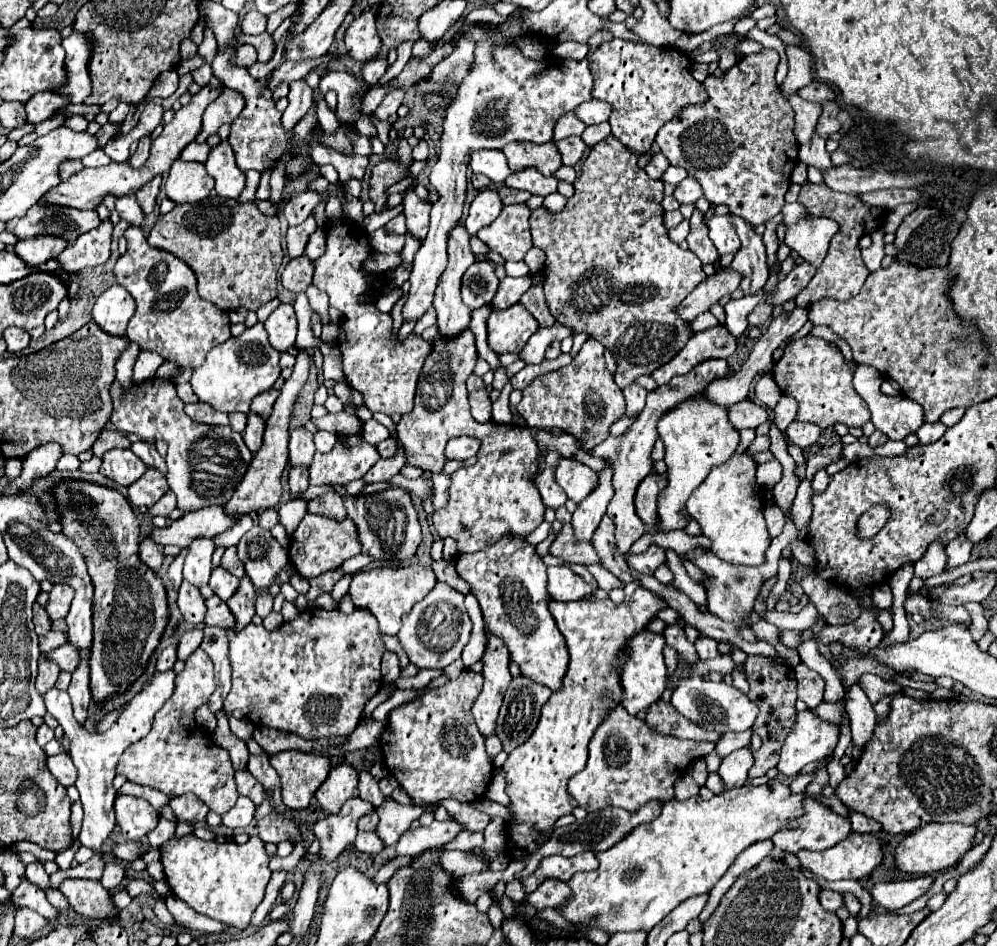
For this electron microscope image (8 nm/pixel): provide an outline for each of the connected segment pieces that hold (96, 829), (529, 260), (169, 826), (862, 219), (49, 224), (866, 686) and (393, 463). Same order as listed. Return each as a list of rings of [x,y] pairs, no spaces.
[[[164,671],[164,673],[156,673],[152,683],[140,691],[128,705],[128,709],[118,717],[118,721],[106,731],[106,733],[90,733],[84,725],[80,725],[74,715],[72,715],[72,705],[70,705],[70,697],[66,691],[58,691],[58,689],[50,689],[44,695],[44,703],[48,713],[62,725],[64,735],[68,737],[68,745],[70,745],[70,757],[78,769],[78,779],[76,779],[76,789],[80,791],[80,801],[84,805],[84,823],[82,823],[82,831],[80,831],[80,841],[82,845],[90,847],[94,851],[94,855],[78,865],[68,870],[58,870],[54,875],[50,875],[50,887],[58,889],[59,885],[68,878],[78,879],[100,879],[102,871],[104,871],[104,853],[102,853],[102,845],[108,839],[108,835],[112,833],[114,825],[116,825],[116,811],[112,809],[114,799],[116,799],[116,789],[112,787],[112,779],[114,779],[114,769],[118,763],[118,757],[126,751],[128,745],[136,743],[138,739],[142,739],[144,735],[148,735],[150,727],[152,727],[152,719],[156,715],[156,709],[160,709],[164,705],[164,701],[172,695],[174,689],[174,677],[176,673]]]
[[[532,247],[526,257],[524,257],[524,263],[530,267],[530,271],[540,271],[542,265],[544,265],[544,253],[536,247]]]
[[[160,819],[158,827],[156,827],[152,833],[148,833],[148,841],[150,841],[150,845],[152,845],[154,849],[162,847],[166,841],[170,841],[170,839],[174,837],[174,829],[176,829],[176,825],[174,825],[172,821],[168,821],[168,819]]]
[[[804,183],[802,185],[802,191],[800,191],[798,201],[804,203],[812,215],[830,217],[830,219],[838,221],[840,223],[840,231],[832,239],[830,249],[828,249],[828,255],[826,255],[822,264],[817,268],[815,276],[811,279],[807,287],[796,297],[796,306],[808,309],[816,301],[820,301],[824,297],[832,297],[832,299],[838,299],[838,301],[852,299],[860,291],[860,287],[864,285],[866,277],[870,275],[870,271],[866,269],[866,265],[864,265],[864,261],[860,257],[858,241],[860,241],[862,235],[868,235],[876,227],[882,225],[882,221],[886,217],[886,211],[880,209],[880,207],[870,207],[870,205],[862,203],[858,199],[858,195],[836,193],[836,191],[828,189],[826,185],[814,185],[814,183]]]
[[[36,203],[32,209],[28,209],[24,217],[8,221],[6,231],[14,233],[18,239],[52,235],[72,243],[76,241],[76,237],[96,229],[96,225],[100,223],[102,221],[96,211],[80,211],[72,207]]]
[[[870,673],[862,675],[862,677],[858,679],[858,685],[864,689],[864,693],[868,695],[868,699],[870,699],[872,703],[876,703],[880,697],[884,697],[884,695],[888,695],[888,693],[900,693],[900,691],[902,691],[900,685],[890,683],[890,681],[884,681],[882,677],[870,675]]]
[[[398,449],[398,453],[392,459],[380,459],[362,479],[366,483],[378,483],[378,481],[390,481],[396,473],[400,473],[400,469],[406,465],[406,457],[404,451]]]

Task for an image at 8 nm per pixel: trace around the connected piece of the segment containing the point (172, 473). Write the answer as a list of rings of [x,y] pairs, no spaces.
[[[150,379],[134,383],[128,391],[122,391],[118,383],[110,389],[114,411],[110,423],[122,433],[136,433],[144,441],[168,443],[168,485],[178,497],[178,509],[190,513],[210,505],[224,505],[236,491],[236,485],[244,479],[252,453],[244,445],[242,435],[230,425],[204,425],[192,421],[184,413],[184,403],[176,395],[176,385],[164,379]]]

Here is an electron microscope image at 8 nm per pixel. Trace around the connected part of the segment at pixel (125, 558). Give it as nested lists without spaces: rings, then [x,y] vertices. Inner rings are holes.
[[[62,479],[52,487],[62,533],[74,541],[84,555],[94,583],[94,643],[90,655],[90,687],[96,701],[124,691],[134,683],[152,651],[156,649],[168,621],[164,583],[150,567],[138,559],[140,519],[130,509],[128,499],[110,487]]]

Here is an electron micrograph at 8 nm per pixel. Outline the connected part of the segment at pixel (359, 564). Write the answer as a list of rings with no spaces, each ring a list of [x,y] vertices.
[[[354,555],[352,559],[348,559],[344,565],[340,565],[340,571],[346,575],[346,573],[356,573],[360,571],[362,567],[366,567],[372,559],[366,557],[366,555]]]

